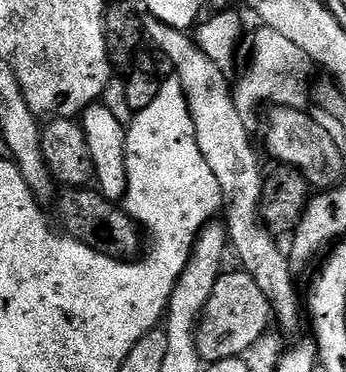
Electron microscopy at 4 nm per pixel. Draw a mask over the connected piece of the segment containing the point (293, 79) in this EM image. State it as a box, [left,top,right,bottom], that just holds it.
[231,25,313,116]

